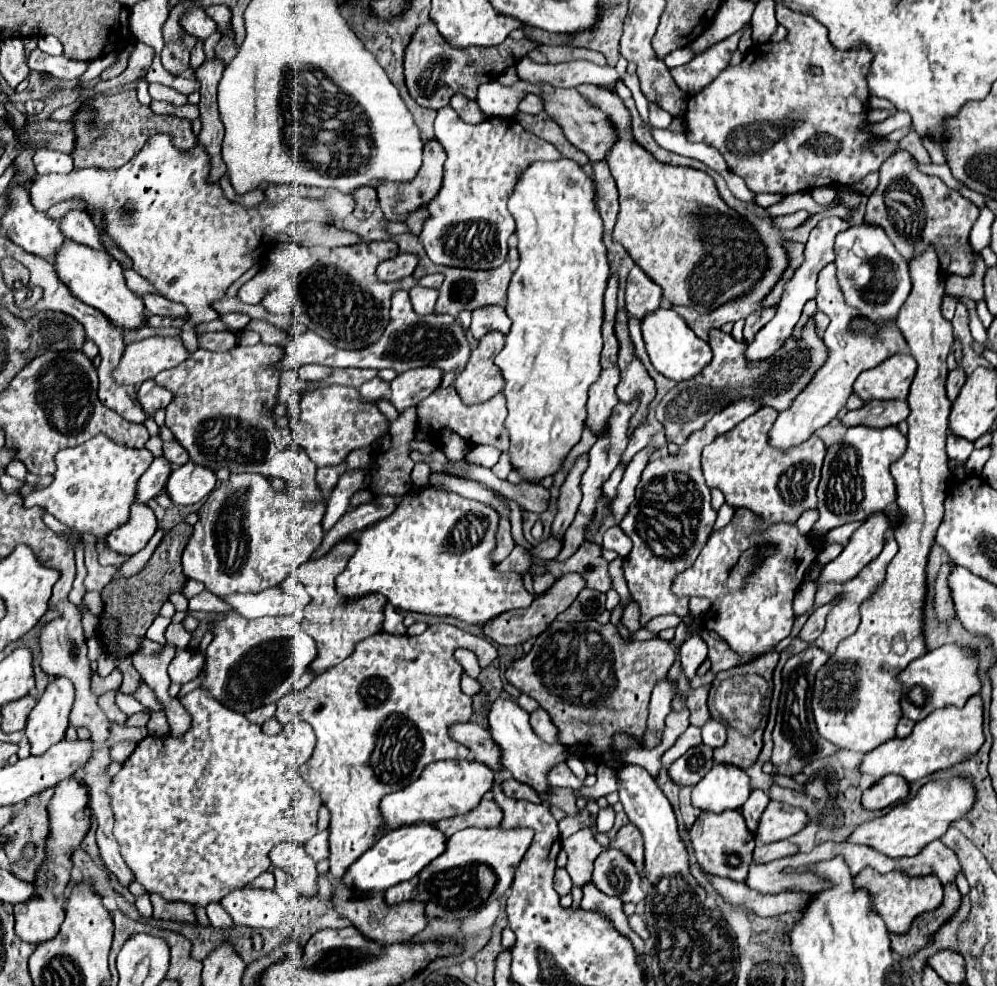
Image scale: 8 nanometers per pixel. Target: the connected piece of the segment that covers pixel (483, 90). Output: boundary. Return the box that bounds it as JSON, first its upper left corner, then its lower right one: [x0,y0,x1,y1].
[477,81,539,117]

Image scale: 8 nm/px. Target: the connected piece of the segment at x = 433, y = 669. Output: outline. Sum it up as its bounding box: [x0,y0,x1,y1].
[275,625,497,877]

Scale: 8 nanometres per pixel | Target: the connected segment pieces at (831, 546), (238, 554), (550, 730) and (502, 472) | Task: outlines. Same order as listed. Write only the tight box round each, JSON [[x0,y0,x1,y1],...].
[[816,543,842,566],[183,449,371,599],[531,709,557,743],[492,451,511,479]]

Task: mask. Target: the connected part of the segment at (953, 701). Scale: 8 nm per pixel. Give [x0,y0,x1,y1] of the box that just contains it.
[899,645,981,721]

